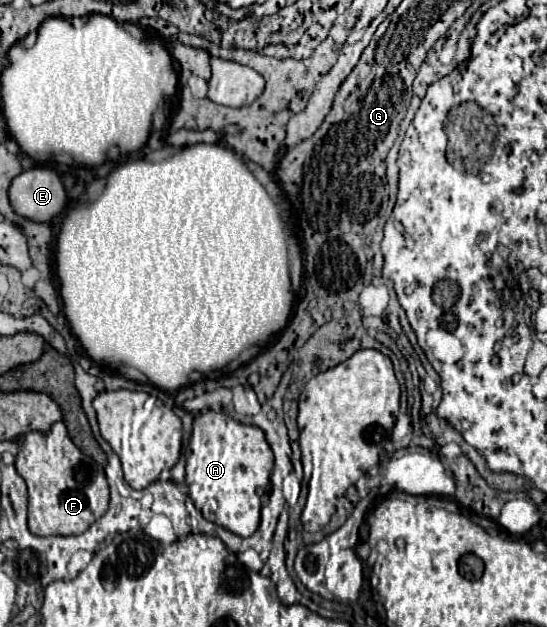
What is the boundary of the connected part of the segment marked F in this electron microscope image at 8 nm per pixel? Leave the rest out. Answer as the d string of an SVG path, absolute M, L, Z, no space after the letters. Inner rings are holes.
M56 422L48 432L28 432L16 456L16 470L28 486L28 528L36 536L82 534L108 510L104 468L74 446L64 422Z

